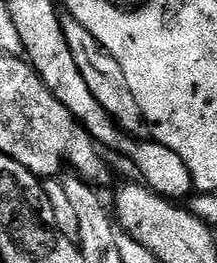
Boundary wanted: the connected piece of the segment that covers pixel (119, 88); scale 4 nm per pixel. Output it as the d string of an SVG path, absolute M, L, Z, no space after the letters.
M62 16L61 26L63 35L67 39L67 47L71 47L71 55L75 59L76 65L79 66L83 79L87 79L87 87L91 87L91 95L95 95L95 99L99 99L103 111L107 111L111 115L113 122L122 131L129 135L140 134L137 132L143 129L143 118L139 111L139 103L133 94L133 86L125 78L122 65L101 46L99 39L95 39L95 35L91 35L91 31L87 31L87 27L83 27L83 23L77 21L73 16Z

